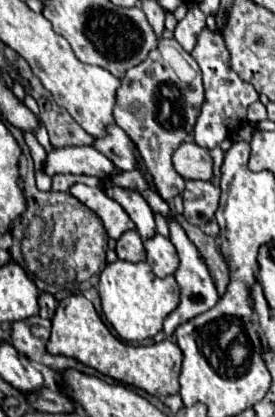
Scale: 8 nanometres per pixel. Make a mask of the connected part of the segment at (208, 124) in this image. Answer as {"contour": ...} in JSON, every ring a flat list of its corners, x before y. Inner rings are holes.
{"contour":[[204,29,198,35,198,43,190,53,196,63,202,69,202,79,204,79,204,89,206,89,206,101,202,105,202,113,196,121,196,143,204,149,214,149,220,145,224,139,232,135,234,129,246,123,246,109,258,101,258,93,250,83,244,83,230,67,228,67,228,49,224,47,224,39,220,33,212,33]]}

